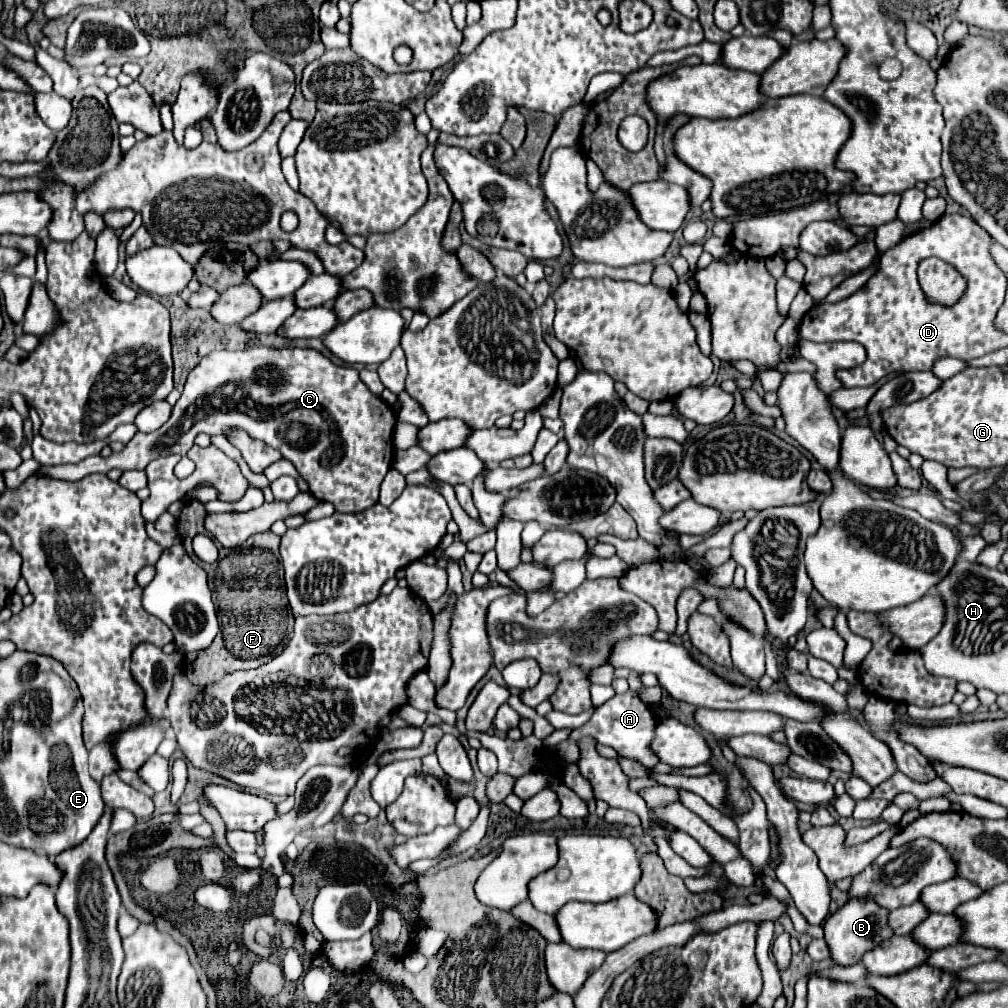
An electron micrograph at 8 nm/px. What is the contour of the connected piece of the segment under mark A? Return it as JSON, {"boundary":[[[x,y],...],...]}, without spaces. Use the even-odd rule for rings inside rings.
{"boundary":[[[626,692],[626,694],[616,694],[614,698],[610,698],[608,702],[604,702],[602,706],[596,708],[594,716],[590,718],[588,724],[584,724],[582,728],[576,728],[570,732],[570,738],[574,742],[582,740],[584,736],[592,736],[598,744],[604,746],[612,746],[618,756],[622,758],[630,758],[630,760],[638,760],[644,766],[650,766],[648,770],[652,770],[652,766],[660,764],[658,756],[652,752],[652,740],[654,740],[654,728],[656,728],[656,716],[652,712],[650,706],[646,706],[636,692]]]}

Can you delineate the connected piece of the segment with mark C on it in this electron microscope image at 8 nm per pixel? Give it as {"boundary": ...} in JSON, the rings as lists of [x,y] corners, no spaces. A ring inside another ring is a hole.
{"boundary":[[[252,346],[240,352],[218,350],[202,358],[202,362],[188,374],[184,392],[176,402],[170,420],[156,432],[138,432],[122,452],[110,458],[90,456],[80,464],[64,466],[44,466],[38,474],[46,474],[60,480],[80,480],[88,474],[106,474],[112,468],[118,470],[144,470],[148,462],[158,456],[180,454],[184,456],[198,432],[206,434],[226,434],[230,428],[242,428],[252,438],[264,440],[268,446],[280,450],[280,454],[294,464],[298,474],[306,480],[310,494],[320,502],[334,504],[336,512],[362,512],[378,502],[378,490],[392,468],[394,444],[392,430],[396,416],[392,406],[388,406],[380,396],[372,396],[368,386],[358,378],[358,370],[352,366],[338,366],[324,354],[312,348],[266,348]]]}

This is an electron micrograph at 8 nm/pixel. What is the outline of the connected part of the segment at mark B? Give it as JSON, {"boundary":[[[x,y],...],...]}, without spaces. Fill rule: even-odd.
{"boundary":[[[850,898],[836,914],[826,918],[824,932],[826,932],[826,942],[830,946],[832,958],[840,966],[852,966],[860,962],[860,956],[864,952],[876,948],[876,944],[882,944],[884,940],[890,940],[894,936],[892,928],[888,928],[888,908],[880,908],[874,900],[864,900],[864,898]]]}

